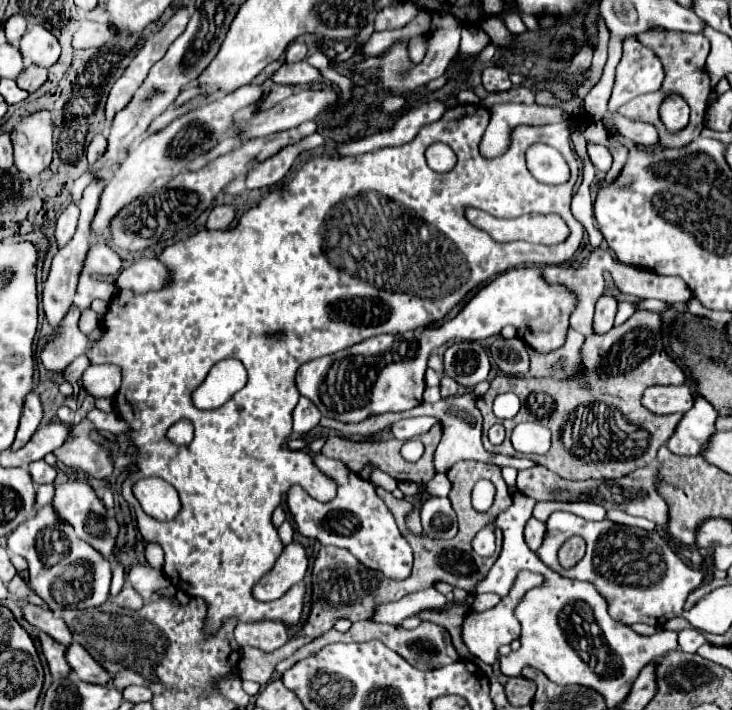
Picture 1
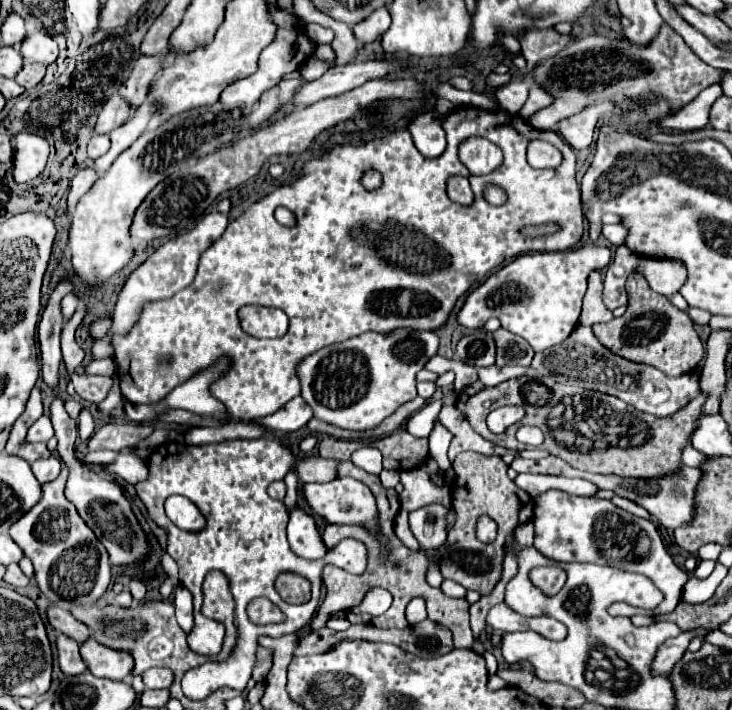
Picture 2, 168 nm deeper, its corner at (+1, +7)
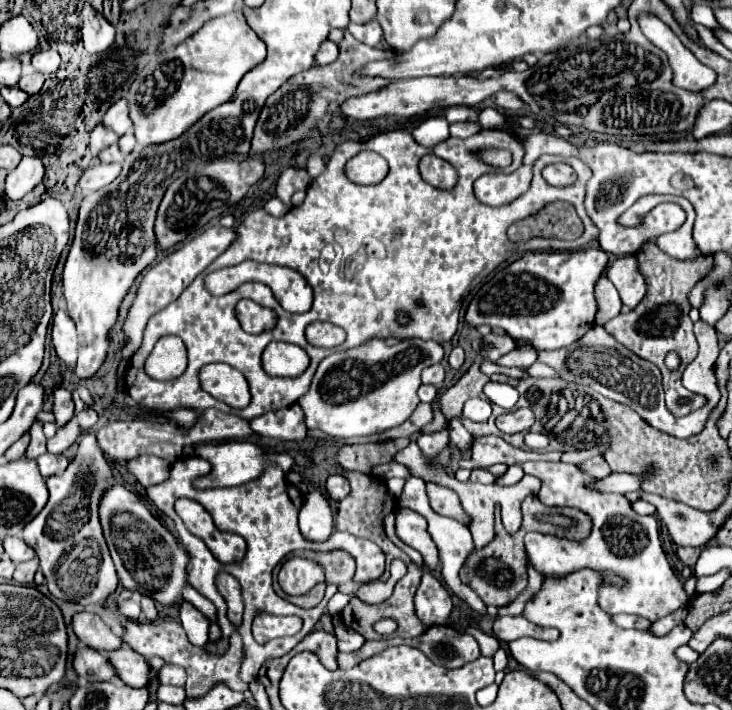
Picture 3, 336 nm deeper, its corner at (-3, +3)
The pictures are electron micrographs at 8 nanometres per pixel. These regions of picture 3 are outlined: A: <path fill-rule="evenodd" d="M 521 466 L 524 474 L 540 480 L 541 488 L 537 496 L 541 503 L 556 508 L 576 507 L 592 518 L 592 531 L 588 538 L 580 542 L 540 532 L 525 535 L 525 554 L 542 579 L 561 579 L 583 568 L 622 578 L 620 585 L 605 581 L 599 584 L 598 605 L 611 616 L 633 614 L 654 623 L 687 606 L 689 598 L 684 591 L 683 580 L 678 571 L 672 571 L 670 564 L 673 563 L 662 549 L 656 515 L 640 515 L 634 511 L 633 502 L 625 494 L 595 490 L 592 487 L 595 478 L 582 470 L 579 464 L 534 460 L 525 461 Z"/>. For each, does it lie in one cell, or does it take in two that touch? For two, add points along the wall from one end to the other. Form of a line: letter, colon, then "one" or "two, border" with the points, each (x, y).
A: one

